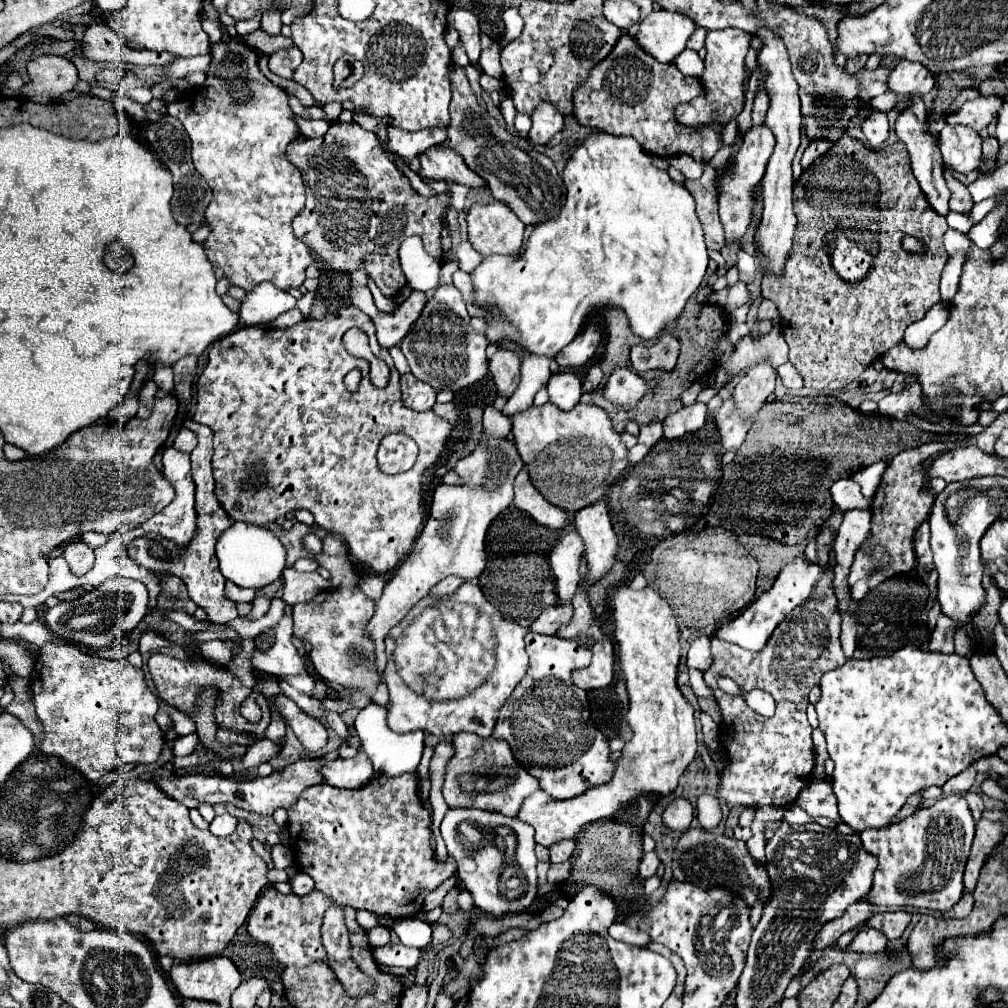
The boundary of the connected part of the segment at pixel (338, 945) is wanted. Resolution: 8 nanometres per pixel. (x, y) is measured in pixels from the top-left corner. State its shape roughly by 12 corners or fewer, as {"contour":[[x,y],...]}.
{"contour":[[417,771],[313,785],[287,809],[295,861],[331,899],[327,963],[375,991],[345,907],[415,917],[455,875]]}

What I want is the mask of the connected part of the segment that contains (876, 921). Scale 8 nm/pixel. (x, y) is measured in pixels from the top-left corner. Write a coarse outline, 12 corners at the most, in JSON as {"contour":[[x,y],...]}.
{"contour":[[907,911],[873,915],[867,925],[881,931],[888,940],[903,935],[911,923]]}

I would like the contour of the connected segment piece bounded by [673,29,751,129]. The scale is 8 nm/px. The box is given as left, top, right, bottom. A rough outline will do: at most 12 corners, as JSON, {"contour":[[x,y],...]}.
{"contour":[[741,29],[707,33],[703,93],[675,107],[679,125],[727,125],[743,111]]}

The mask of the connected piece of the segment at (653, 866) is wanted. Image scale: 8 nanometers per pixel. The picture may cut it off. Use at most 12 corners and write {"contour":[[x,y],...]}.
{"contour":[[655,851],[645,853],[639,865],[639,877],[649,879],[659,867]]}

